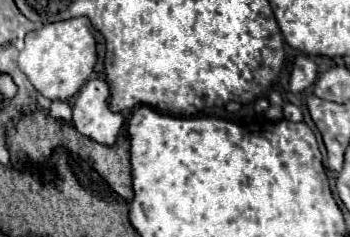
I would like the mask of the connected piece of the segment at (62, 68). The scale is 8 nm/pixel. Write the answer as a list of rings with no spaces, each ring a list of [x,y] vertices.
[[[74,17],[68,21],[48,23],[26,35],[26,45],[18,57],[18,67],[36,87],[36,91],[48,97],[50,101],[56,101],[56,99],[70,101],[94,71],[96,39],[90,27],[92,25],[88,17]]]

